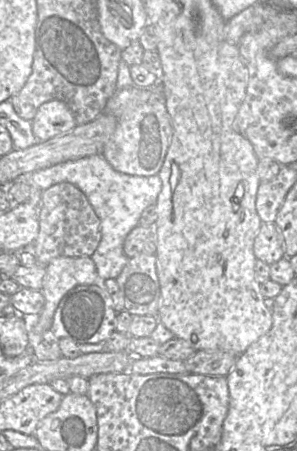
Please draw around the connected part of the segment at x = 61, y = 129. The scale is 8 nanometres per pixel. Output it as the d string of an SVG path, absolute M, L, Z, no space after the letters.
M56 99L43 103L31 123L33 134L40 142L69 132L77 125L67 104Z

